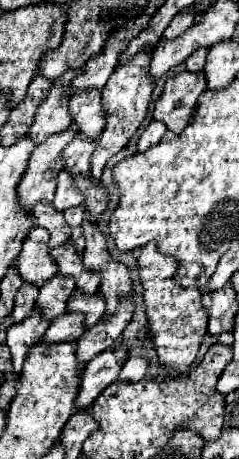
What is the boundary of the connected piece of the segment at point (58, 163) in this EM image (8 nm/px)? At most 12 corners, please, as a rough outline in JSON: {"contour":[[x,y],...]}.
{"contour":[[71,125],[47,137],[19,183],[19,203],[53,201]]}

